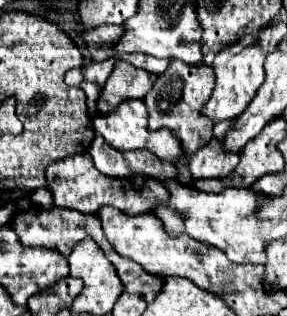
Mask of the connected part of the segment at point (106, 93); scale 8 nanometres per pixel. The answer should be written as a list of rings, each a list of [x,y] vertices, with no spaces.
[[[116,60],[114,72],[108,76],[100,100],[98,100],[98,114],[112,112],[120,102],[128,98],[144,98],[152,88],[150,74],[144,70],[134,68],[124,60]]]

